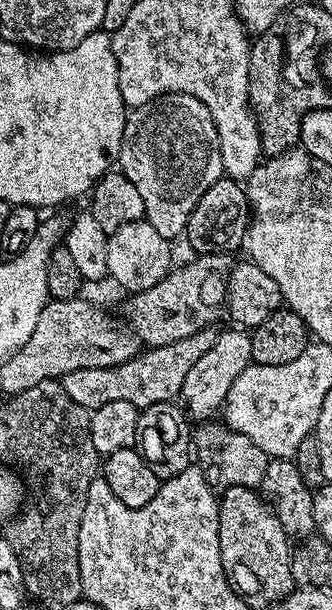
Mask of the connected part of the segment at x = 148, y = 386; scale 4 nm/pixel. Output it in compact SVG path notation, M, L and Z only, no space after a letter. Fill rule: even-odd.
M214 327L200 329L200 333L192 333L192 337L183 337L180 341L172 341L172 345L146 347L139 350L136 357L124 361L120 365L101 367L100 369L76 369L62 376L60 382L64 393L76 401L76 405L84 405L87 411L95 411L100 405L108 405L108 401L129 401L139 409L151 407L157 403L168 403L177 400L182 393L184 377L216 345L219 332Z

